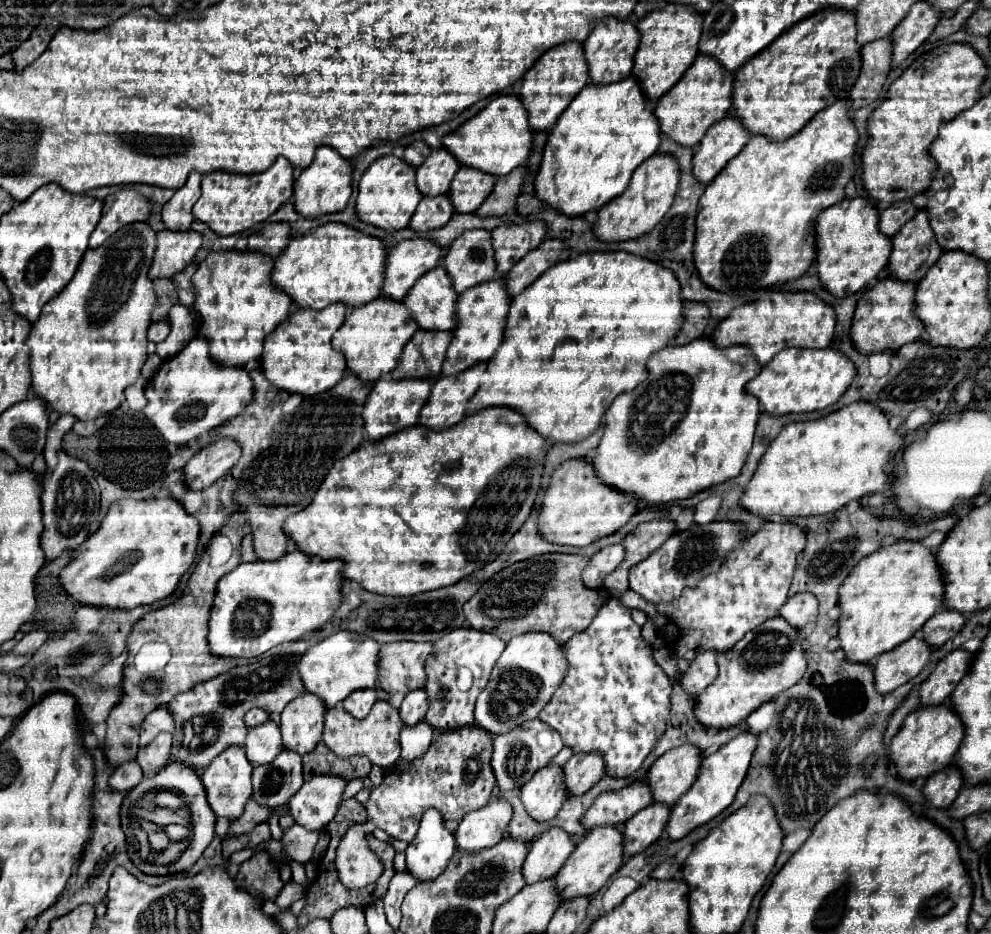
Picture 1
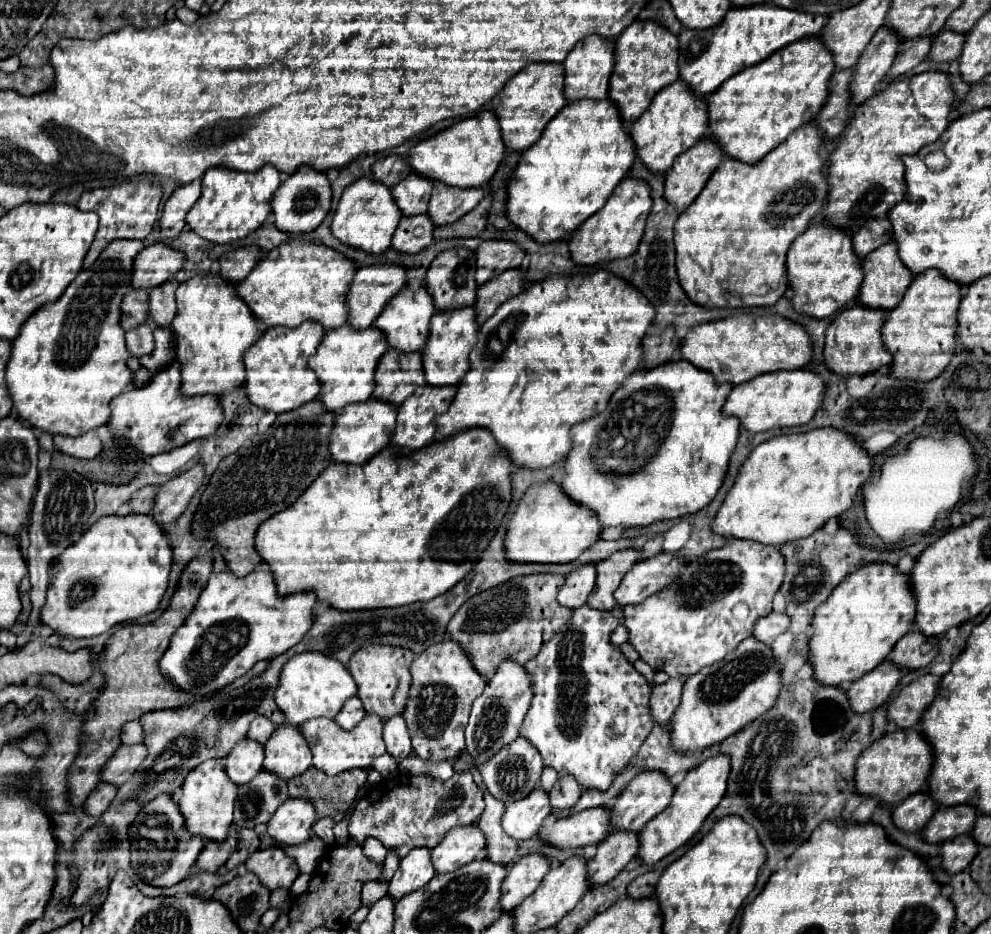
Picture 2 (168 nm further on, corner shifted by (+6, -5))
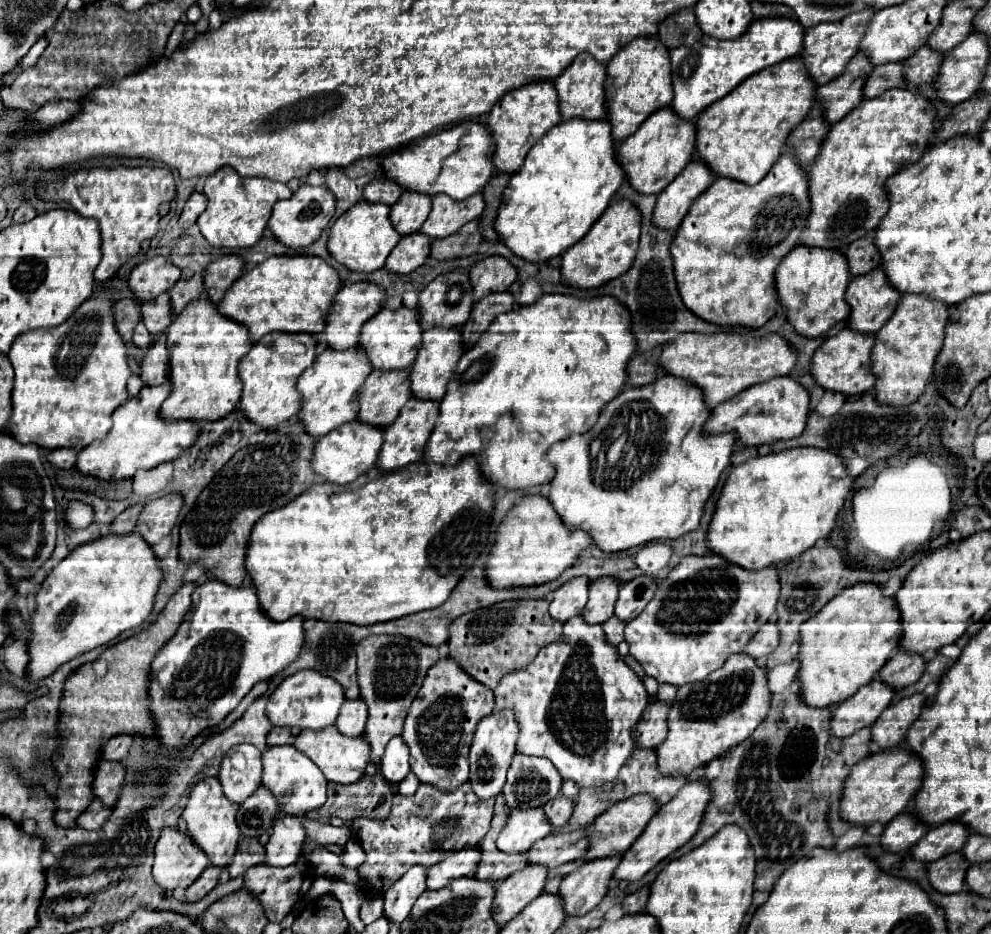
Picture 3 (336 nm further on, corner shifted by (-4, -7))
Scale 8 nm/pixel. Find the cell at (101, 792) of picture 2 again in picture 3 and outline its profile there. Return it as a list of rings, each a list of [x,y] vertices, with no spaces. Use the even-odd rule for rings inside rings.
[[[94,799],[88,805],[88,809],[78,817],[78,825],[84,829],[100,829],[108,821],[110,813],[112,813],[112,807],[106,807],[100,799]]]

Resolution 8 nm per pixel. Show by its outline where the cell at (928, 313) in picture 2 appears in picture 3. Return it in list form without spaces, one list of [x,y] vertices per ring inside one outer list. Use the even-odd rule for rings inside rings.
[[[904,295],[896,307],[892,319],[876,333],[876,345],[872,349],[872,373],[878,377],[874,389],[876,399],[886,405],[908,405],[916,401],[928,381],[936,363],[936,353],[944,345],[944,327],[950,319],[950,307],[944,303],[928,303],[920,295]]]

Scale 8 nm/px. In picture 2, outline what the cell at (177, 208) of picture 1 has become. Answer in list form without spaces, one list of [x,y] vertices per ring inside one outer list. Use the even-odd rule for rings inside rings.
[[[192,181],[188,185],[180,185],[170,199],[164,205],[162,217],[160,217],[160,231],[166,237],[176,237],[184,223],[186,213],[192,209],[192,205],[200,199],[200,181]]]

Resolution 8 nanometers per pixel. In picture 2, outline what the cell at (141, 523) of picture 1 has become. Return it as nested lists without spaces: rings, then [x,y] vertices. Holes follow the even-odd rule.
[[[150,515],[102,517],[78,543],[54,559],[40,621],[64,639],[96,637],[118,623],[136,621],[160,605],[170,567],[172,549],[168,537],[164,529],[150,521]]]

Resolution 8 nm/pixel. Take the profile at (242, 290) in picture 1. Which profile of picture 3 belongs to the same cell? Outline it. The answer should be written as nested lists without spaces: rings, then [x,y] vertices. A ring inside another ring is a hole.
[[[196,299],[186,305],[166,333],[170,353],[172,393],[162,405],[162,415],[168,419],[214,421],[238,407],[244,383],[238,379],[240,359],[252,349],[250,331],[246,325],[228,319],[210,299]]]

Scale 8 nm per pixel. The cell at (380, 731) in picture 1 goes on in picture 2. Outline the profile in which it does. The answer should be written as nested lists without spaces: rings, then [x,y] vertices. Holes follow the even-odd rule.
[[[366,715],[362,723],[358,723],[350,731],[342,731],[334,719],[314,719],[300,725],[300,733],[306,739],[312,751],[312,765],[328,775],[340,775],[350,769],[368,769],[370,763],[380,757],[386,749],[382,745],[382,725],[384,721],[374,715]]]

